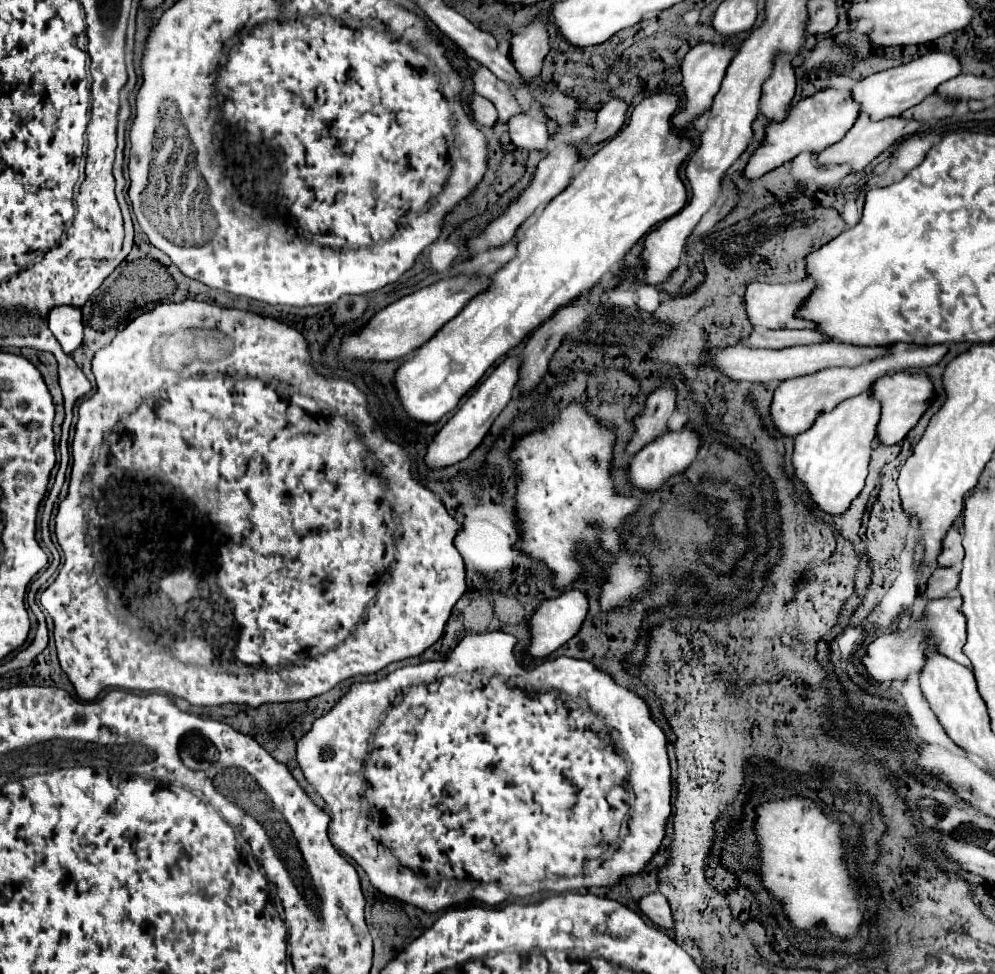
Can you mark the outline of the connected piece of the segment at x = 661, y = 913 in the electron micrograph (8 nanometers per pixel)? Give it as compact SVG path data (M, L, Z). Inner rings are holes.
M653 892L653 894L645 896L645 898L641 898L639 908L661 930L673 930L675 928L669 902L667 902L667 898L661 892Z

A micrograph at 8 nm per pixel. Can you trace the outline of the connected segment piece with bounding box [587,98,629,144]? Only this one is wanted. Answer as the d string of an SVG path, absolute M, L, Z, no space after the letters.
M613 98L609 100L597 114L597 128L595 132L587 138L589 144L597 144L597 142L603 142L607 138L613 138L621 126L625 124L625 114L627 114L627 108L629 104L621 98Z

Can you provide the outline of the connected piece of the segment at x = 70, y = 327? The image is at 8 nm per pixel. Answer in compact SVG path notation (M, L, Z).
M57 306L49 312L49 330L55 334L65 354L73 354L83 344L83 328L79 306Z

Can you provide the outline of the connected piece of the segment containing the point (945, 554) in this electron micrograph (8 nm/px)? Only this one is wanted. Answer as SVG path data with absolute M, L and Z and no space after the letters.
M955 526L947 532L943 540L943 550L939 554L939 566L959 566L963 562L963 544L961 544L961 534Z

